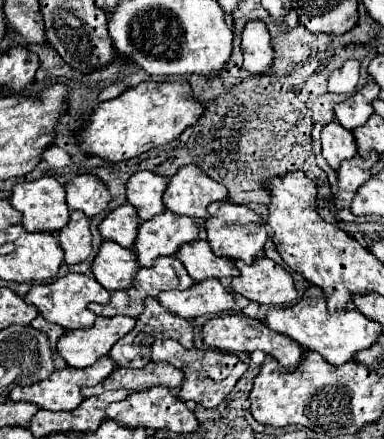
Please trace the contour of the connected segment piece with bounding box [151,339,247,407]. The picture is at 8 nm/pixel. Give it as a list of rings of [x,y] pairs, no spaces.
[[[157,339],[151,345],[151,361],[155,363],[171,363],[173,367],[181,369],[185,373],[179,399],[183,401],[195,401],[203,407],[217,407],[235,387],[235,383],[241,379],[241,375],[247,371],[247,365],[239,361],[233,353],[221,353],[221,351],[205,351],[205,349],[183,349],[177,341],[171,339]]]

